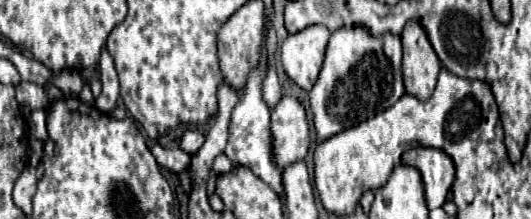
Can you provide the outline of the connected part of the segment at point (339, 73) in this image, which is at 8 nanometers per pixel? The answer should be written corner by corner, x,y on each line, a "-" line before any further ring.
362,27
334,31
328,41
322,71
310,91
310,111
318,141
324,141
390,109
404,95
400,61
400,37
392,33
386,33
384,37
372,37

